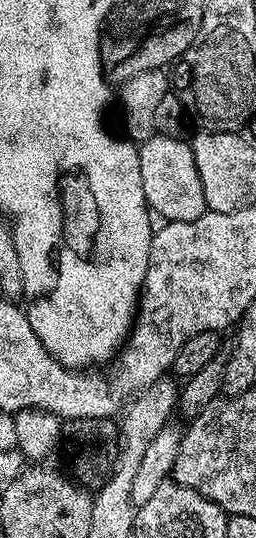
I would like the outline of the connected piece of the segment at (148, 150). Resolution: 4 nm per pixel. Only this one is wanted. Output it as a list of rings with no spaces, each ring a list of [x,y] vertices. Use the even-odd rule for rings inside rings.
[[[154,134],[139,145],[139,150],[144,201],[161,221],[194,222],[209,211],[194,150],[187,139]]]

